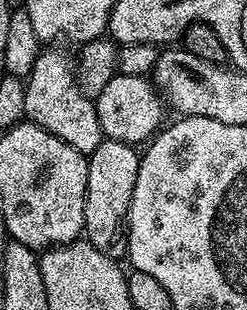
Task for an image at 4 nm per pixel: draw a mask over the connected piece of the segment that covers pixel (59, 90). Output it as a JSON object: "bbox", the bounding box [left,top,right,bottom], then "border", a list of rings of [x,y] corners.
{"bbox":[23,48,103,156],"border":[[[57,48],[42,49],[24,83],[23,108],[28,121],[51,132],[51,136],[59,136],[63,144],[71,144],[71,148],[80,154],[88,156],[95,152],[95,148],[99,148],[103,135],[99,128],[96,101],[80,90],[74,67],[69,67],[68,60]]]}

